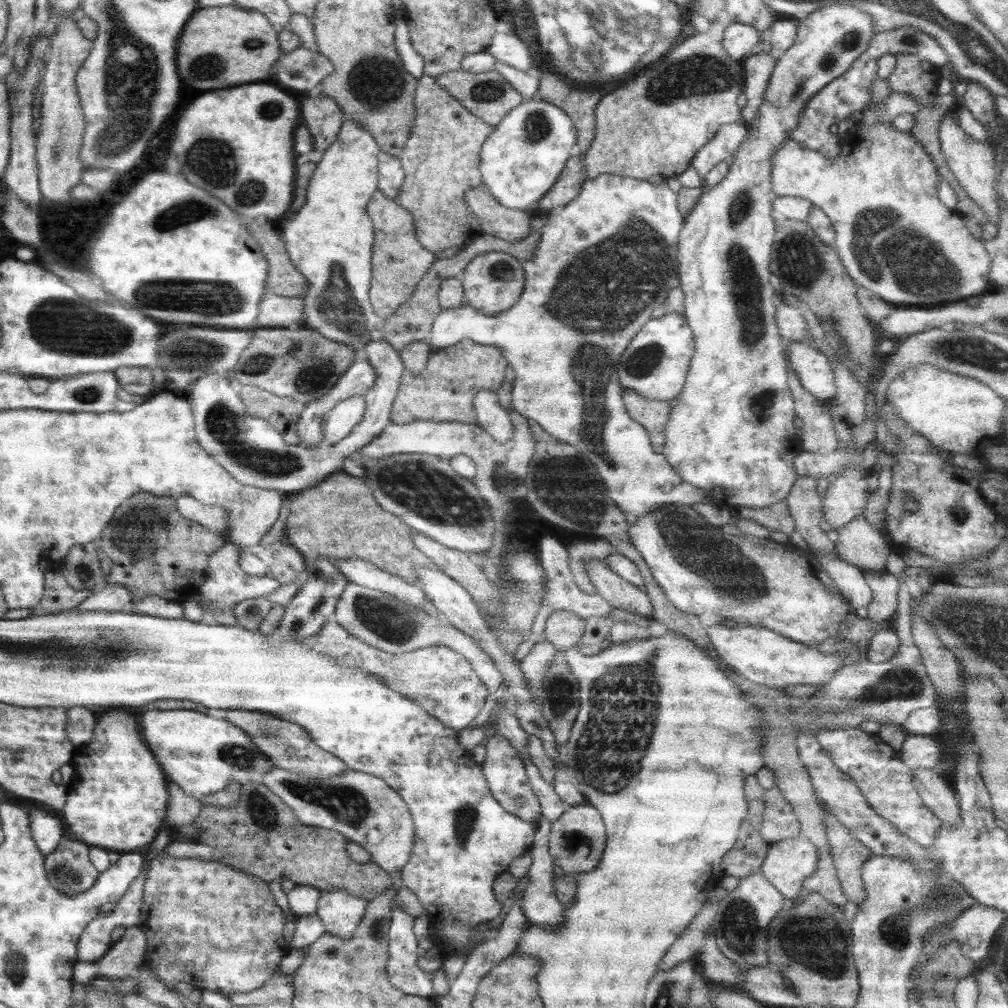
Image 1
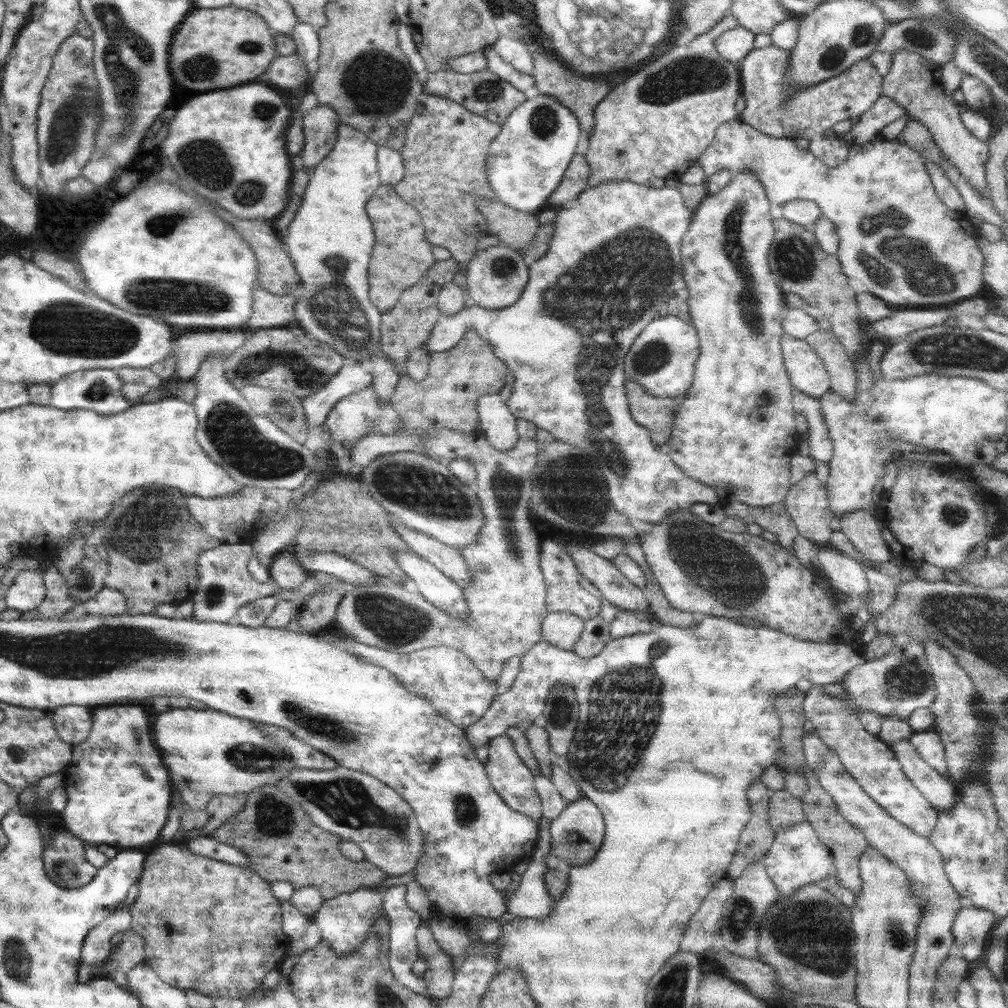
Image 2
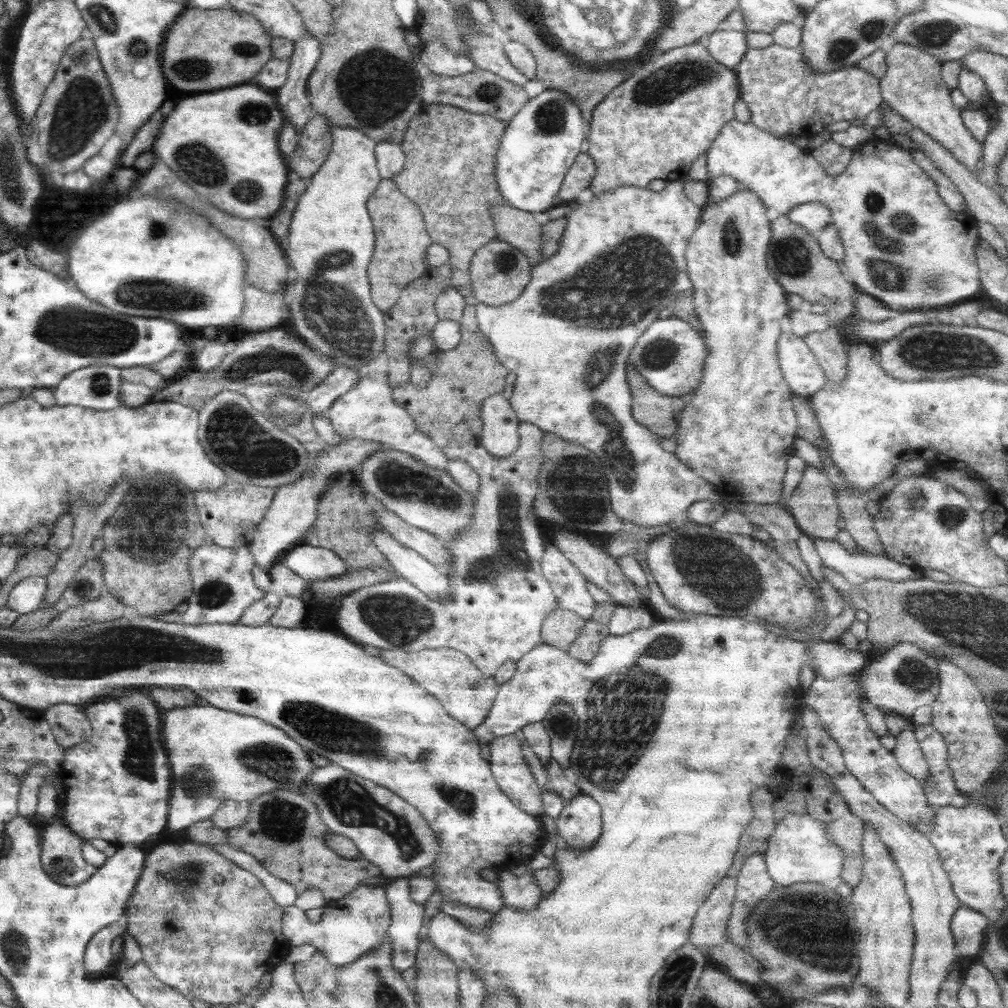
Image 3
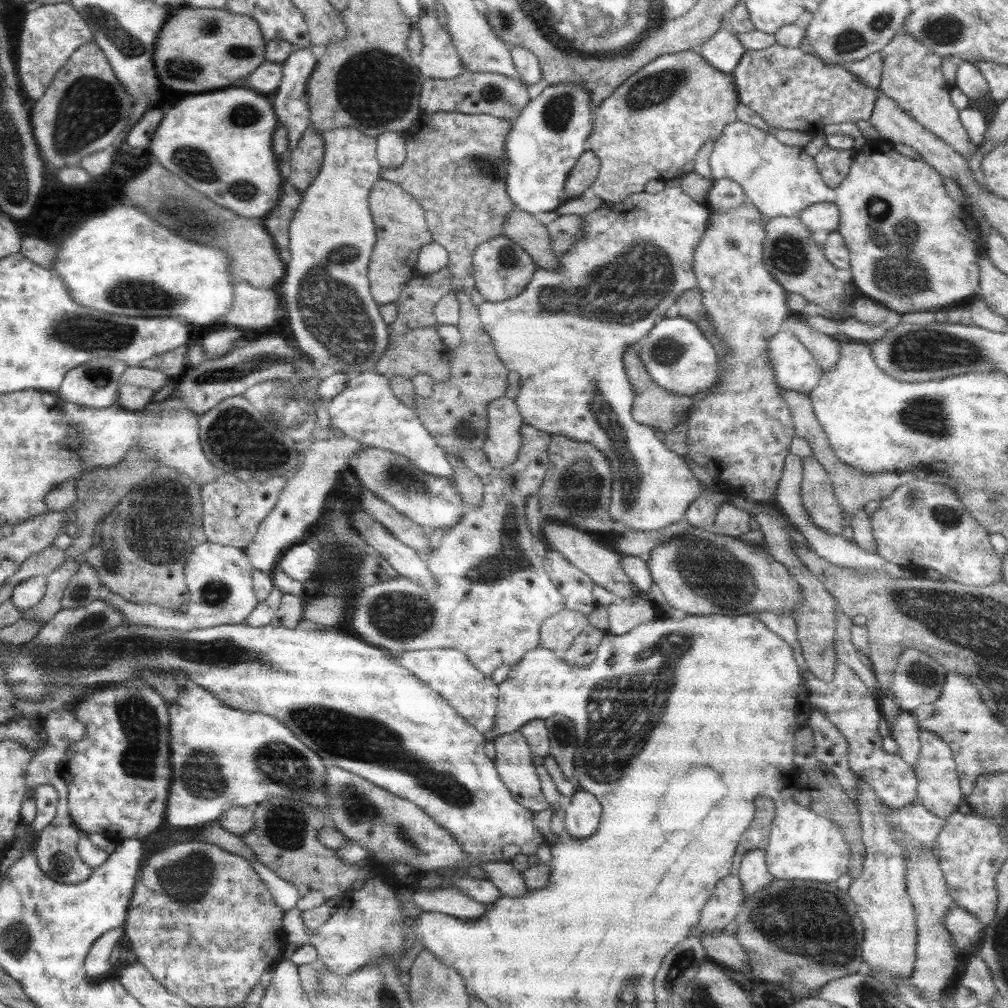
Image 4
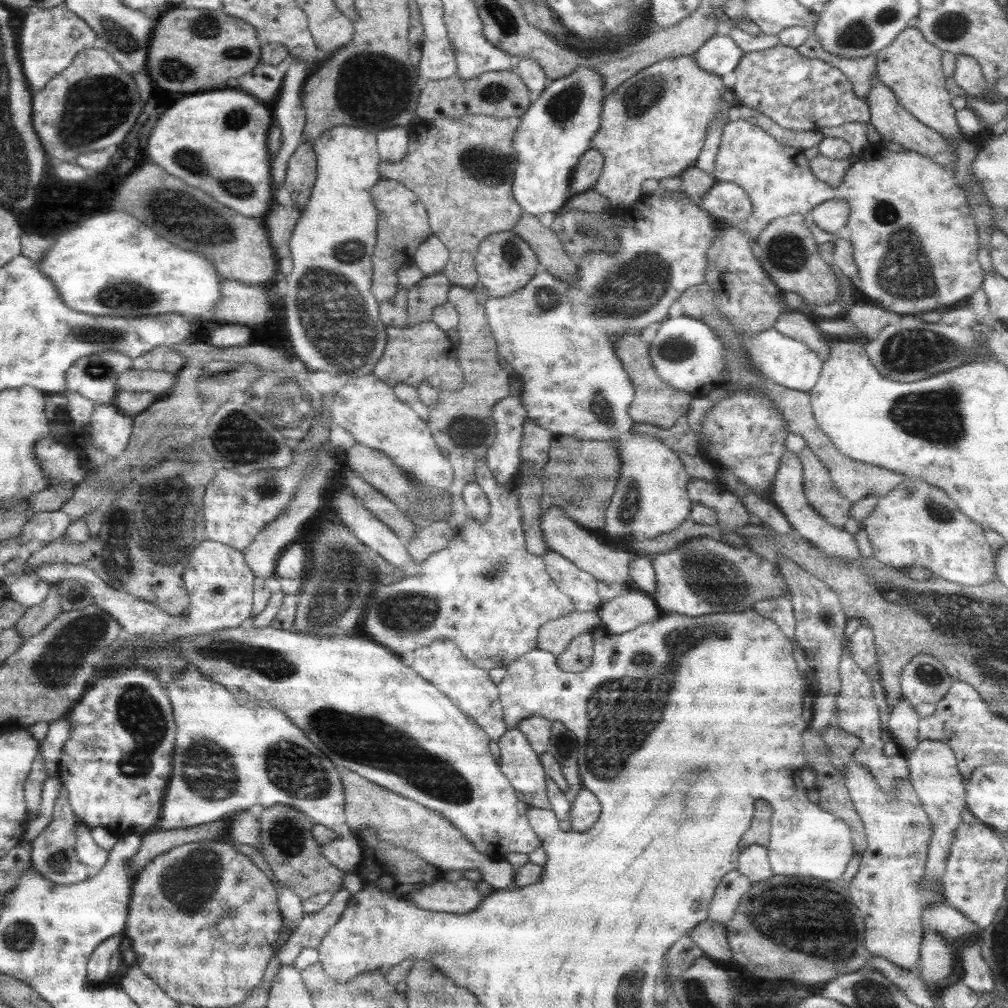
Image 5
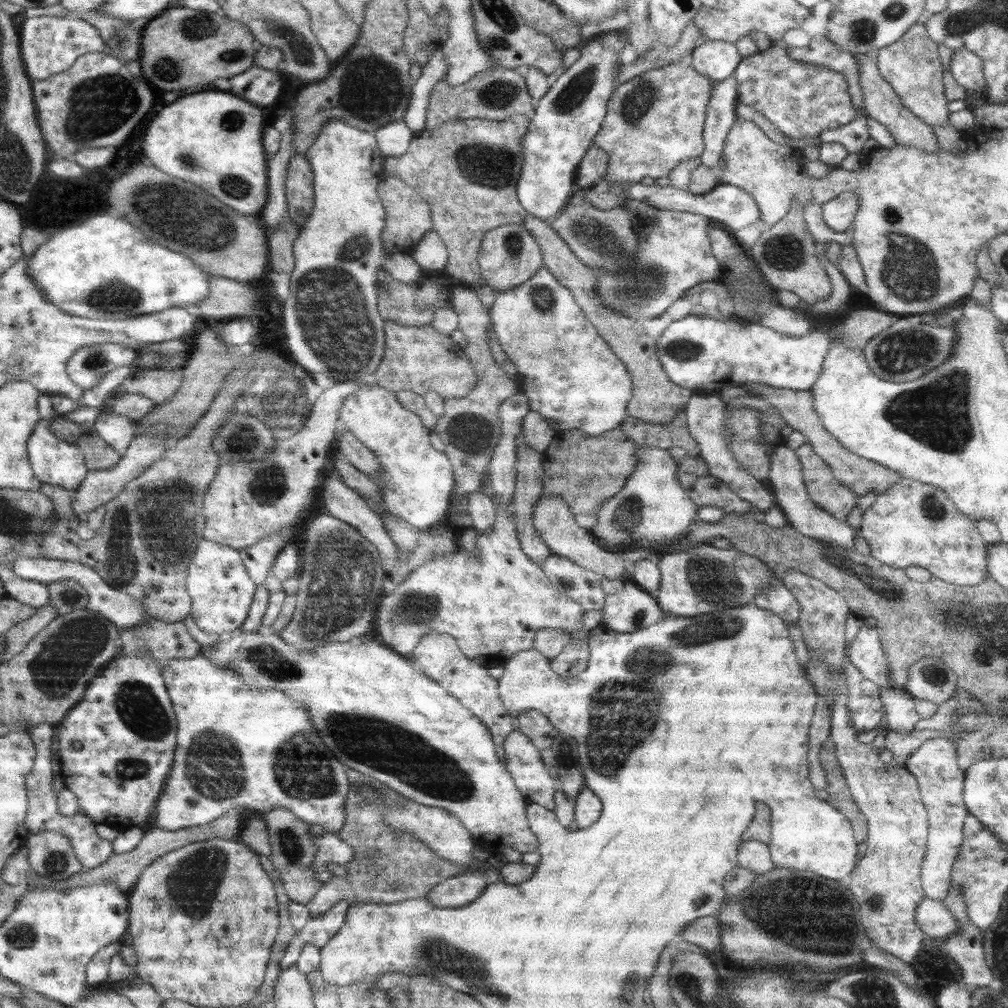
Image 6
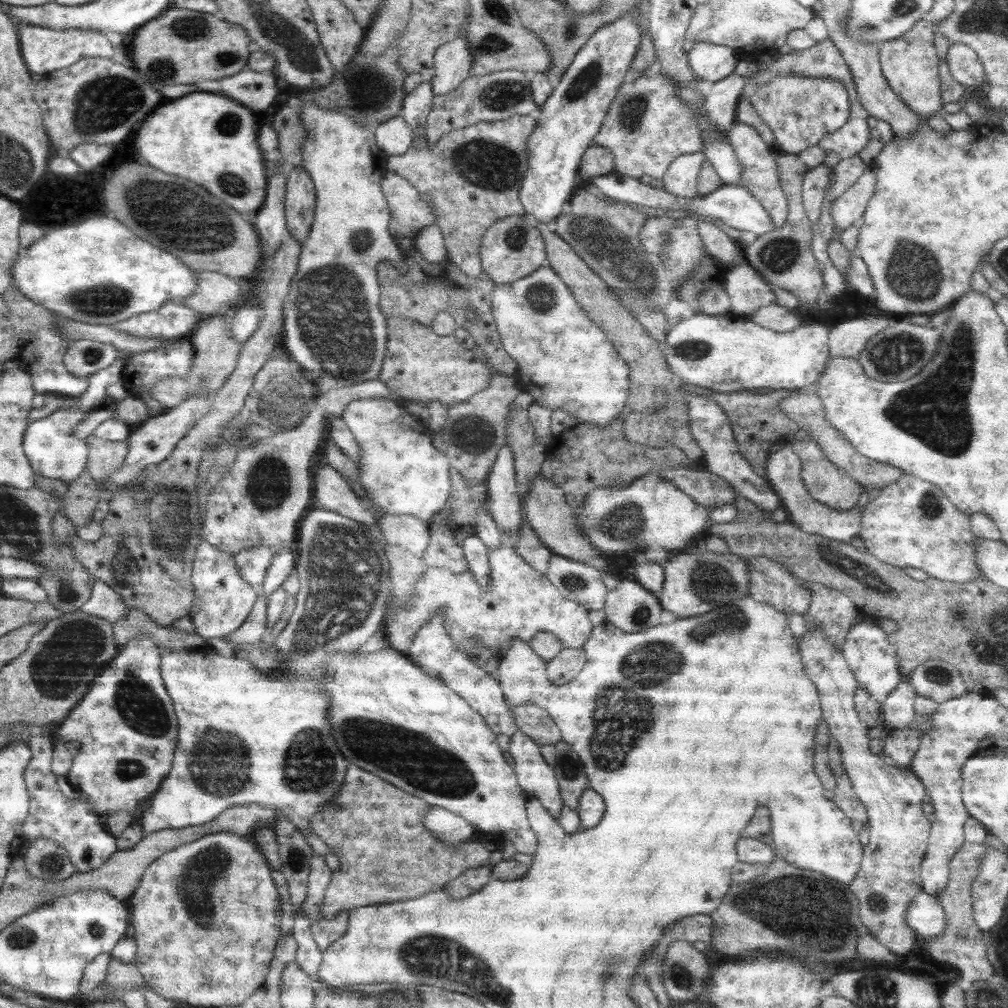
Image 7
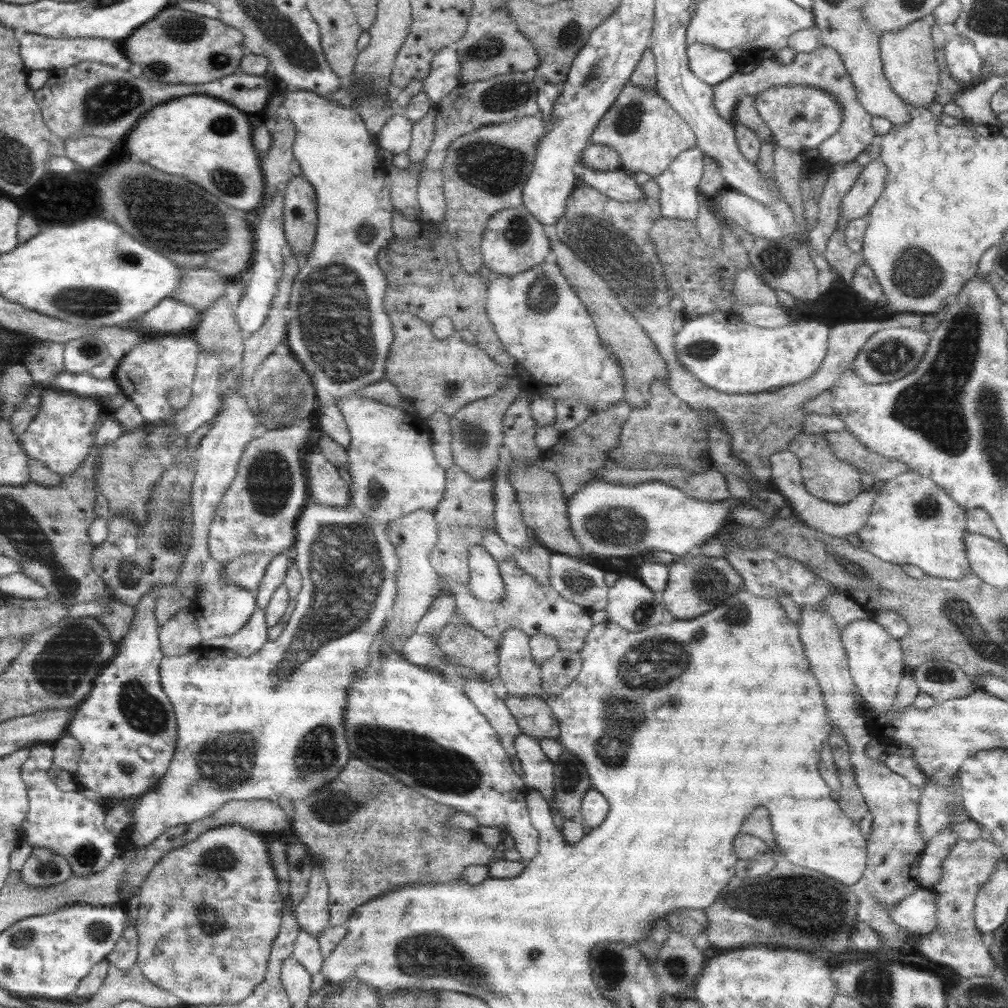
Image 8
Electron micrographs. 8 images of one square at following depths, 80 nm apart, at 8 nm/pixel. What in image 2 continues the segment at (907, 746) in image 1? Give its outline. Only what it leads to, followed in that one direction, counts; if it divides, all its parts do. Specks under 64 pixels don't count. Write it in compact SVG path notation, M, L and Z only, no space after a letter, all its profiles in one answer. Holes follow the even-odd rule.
M934 729L926 730L926 732L913 732L909 740L928 766L948 778L945 749Z

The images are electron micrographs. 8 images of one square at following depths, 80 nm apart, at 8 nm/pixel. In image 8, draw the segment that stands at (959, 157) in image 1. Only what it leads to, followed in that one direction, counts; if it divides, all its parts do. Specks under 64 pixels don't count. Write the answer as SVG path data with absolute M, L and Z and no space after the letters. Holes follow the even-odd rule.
M923 18L904 26L885 32L879 37L879 49L883 64L883 73L888 79L892 90L910 106L929 108L936 96L938 83L938 65L934 57L935 44L931 37L929 18Z

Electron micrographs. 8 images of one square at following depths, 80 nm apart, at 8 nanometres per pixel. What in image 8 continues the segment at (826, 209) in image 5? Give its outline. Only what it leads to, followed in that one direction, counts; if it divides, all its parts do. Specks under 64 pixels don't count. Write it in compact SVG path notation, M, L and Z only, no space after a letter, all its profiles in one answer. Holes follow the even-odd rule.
M880 160L869 162L861 168L852 188L841 202L841 217L847 223L866 217L884 190L887 168Z

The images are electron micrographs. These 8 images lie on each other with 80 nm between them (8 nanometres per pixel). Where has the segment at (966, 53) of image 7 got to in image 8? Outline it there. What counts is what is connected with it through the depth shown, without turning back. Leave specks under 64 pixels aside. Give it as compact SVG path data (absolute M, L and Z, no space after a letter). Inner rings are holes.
M962 35L948 39L943 46L951 76L960 84L978 83L982 58L971 40Z

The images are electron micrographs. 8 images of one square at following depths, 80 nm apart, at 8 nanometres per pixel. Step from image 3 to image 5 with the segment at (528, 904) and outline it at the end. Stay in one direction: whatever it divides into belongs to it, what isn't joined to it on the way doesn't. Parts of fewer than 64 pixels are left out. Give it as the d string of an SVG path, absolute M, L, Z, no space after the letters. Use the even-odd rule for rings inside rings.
M346 768L338 769L345 792L345 815L352 834L362 827L376 829L378 840L392 848L414 851L422 860L437 866L441 872L448 870L477 870L482 882L495 888L515 888L515 869L507 860L496 860L472 848L452 822L439 812L431 811L414 800L374 784Z

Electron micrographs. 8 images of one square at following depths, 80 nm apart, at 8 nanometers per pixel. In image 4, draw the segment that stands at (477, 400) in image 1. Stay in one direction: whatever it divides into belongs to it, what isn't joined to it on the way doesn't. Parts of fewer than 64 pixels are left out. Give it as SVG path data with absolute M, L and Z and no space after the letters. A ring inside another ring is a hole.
M501 396L488 404L489 435L483 451L498 470L510 466L522 448L521 426L525 423L515 400Z

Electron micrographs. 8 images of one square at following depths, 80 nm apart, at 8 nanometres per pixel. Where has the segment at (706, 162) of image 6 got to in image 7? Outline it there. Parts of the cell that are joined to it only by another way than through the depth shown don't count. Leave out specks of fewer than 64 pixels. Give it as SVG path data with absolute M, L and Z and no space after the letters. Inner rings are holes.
M734 70L725 79L716 82L702 82L705 94L707 117L721 135L727 132L736 122L735 112L738 101L743 96L745 78Z

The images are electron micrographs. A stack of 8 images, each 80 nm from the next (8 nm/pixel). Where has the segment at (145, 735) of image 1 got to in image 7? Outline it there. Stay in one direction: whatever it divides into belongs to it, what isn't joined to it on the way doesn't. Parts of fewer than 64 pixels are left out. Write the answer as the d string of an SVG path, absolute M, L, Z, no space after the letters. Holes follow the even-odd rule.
M310 508L297 530L295 573L301 585L288 624L278 636L272 637L277 650L281 650L287 679L265 677L248 660L221 656L210 646L202 646L194 654L162 653L161 677L177 717L178 738L172 770L137 817L144 835L207 823L226 808L245 804L294 810L309 821L343 785L348 764L330 736L328 698L322 694L318 682L326 674L328 658L324 656L332 656L336 650L358 650L386 618L390 592L388 582L382 582L382 574L389 572L390 563L383 544L366 525L337 512Z

